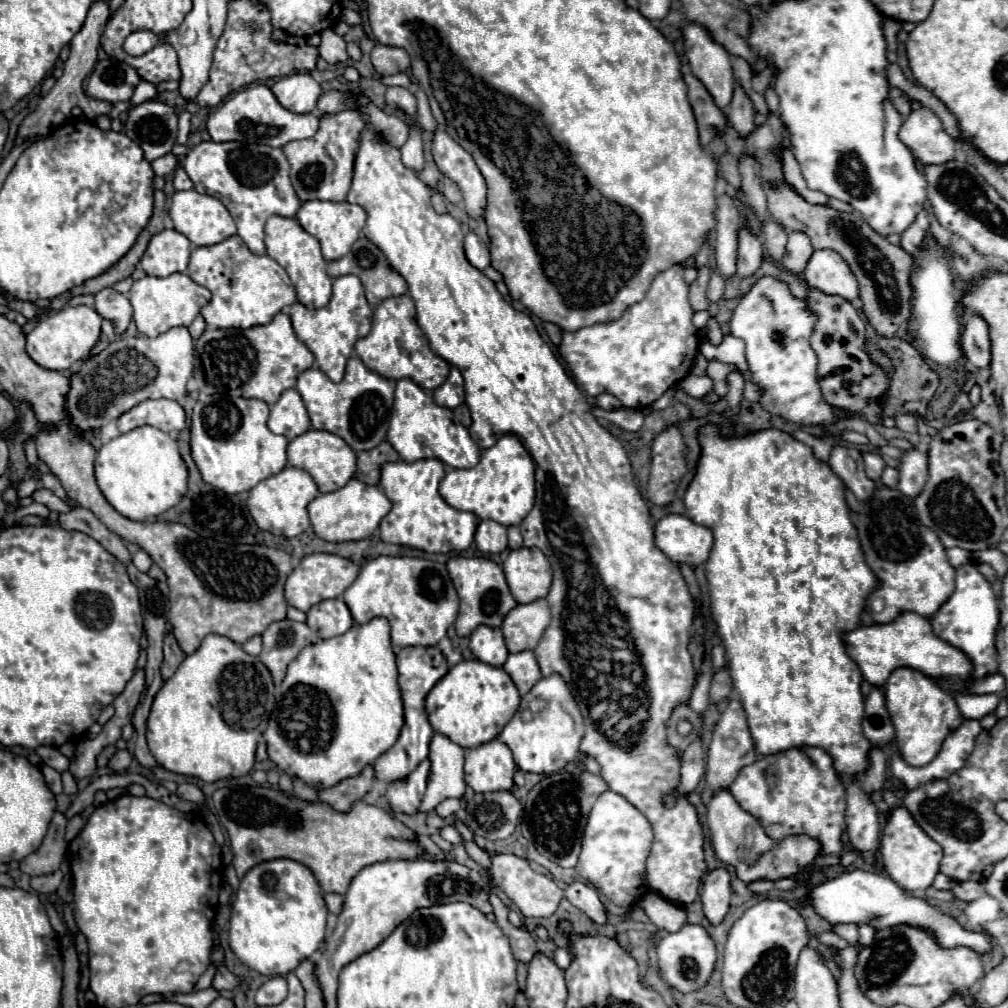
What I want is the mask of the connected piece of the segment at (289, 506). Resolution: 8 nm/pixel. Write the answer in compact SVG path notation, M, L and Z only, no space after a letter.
M285 466L279 474L269 476L265 480L261 480L247 498L247 508L253 516L253 520L257 522L257 526L261 530L267 530L275 536L299 536L303 534L311 524L309 524L309 516L307 516L307 504L319 496L319 488L313 482L313 478L295 466Z

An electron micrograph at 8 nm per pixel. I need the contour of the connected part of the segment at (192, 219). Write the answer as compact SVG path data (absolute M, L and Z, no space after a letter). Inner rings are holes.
M187 190L187 192L175 192L169 204L169 216L175 224L175 230L185 234L195 246L211 246L217 242L223 242L225 238L233 236L237 232L235 222L229 214L229 210L221 204L221 200L209 196L209 194L199 194L197 190Z

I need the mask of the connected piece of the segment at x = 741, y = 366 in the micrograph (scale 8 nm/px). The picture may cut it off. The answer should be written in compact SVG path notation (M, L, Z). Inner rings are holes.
M723 336L723 342L713 346L709 342L701 344L701 354L707 360L717 360L717 362L727 362L727 364L735 364L737 370L747 370L747 360L745 360L745 344L743 340L735 338L735 336Z

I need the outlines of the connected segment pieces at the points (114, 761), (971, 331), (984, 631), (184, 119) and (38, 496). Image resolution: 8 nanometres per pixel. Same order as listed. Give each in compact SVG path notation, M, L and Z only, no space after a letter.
M117 750L115 756L109 760L109 768L115 772L123 772L131 764L131 754L127 750Z
M973 314L963 330L961 348L967 362L973 368L989 368L991 364L991 342L989 342L989 328L985 320Z
M963 564L957 568L955 592L929 622L939 638L969 656L969 660L973 662L973 678L983 678L997 672L999 666L993 656L997 656L995 634L999 626L999 598L975 564Z
M183 110L179 114L179 136L177 136L177 144L185 144L187 136L191 130L191 114L187 110Z
M41 488L41 490L37 490L33 494L33 502L39 502L39 504L43 504L49 510L55 510L55 512L69 512L69 506L61 498L57 498L53 492L45 490L45 488Z

